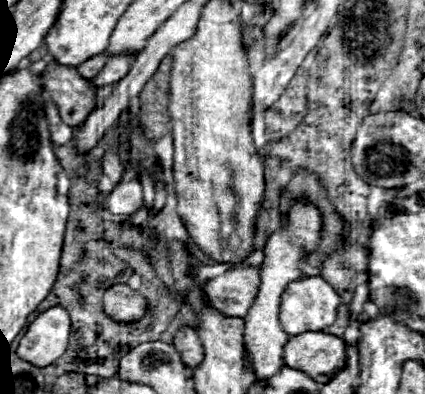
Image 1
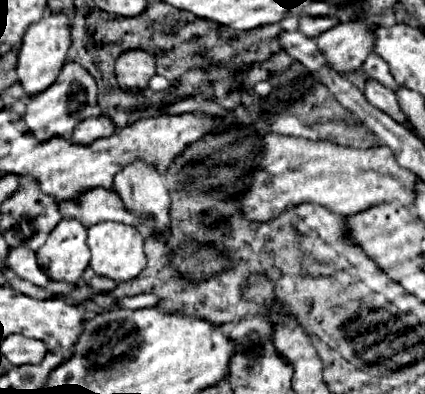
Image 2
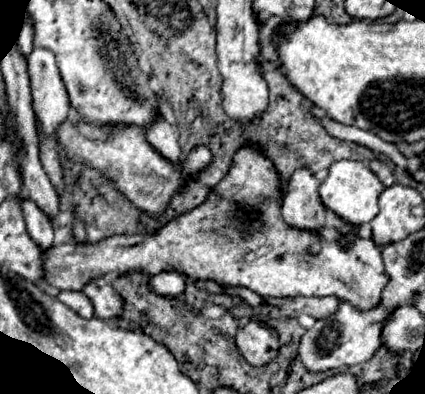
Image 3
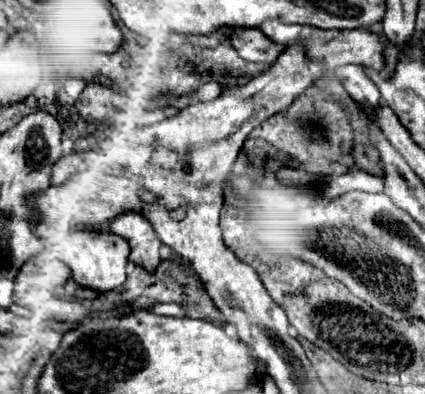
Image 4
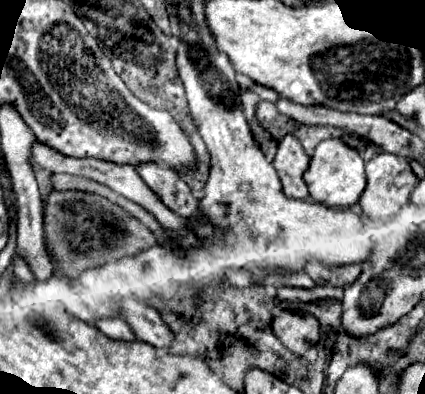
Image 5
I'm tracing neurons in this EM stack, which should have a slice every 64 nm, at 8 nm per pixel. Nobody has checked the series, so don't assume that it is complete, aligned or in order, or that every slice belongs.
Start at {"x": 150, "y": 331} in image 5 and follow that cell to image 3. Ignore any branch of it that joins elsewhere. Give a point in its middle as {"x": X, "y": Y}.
{"x": 107, "y": 304}

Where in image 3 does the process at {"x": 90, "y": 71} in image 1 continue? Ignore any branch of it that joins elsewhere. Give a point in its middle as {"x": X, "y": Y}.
{"x": 39, "y": 227}

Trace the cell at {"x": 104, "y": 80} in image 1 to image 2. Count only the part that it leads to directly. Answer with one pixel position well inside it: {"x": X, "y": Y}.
{"x": 384, "y": 100}

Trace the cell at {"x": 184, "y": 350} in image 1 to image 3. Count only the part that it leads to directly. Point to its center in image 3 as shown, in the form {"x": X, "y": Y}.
{"x": 320, "y": 307}

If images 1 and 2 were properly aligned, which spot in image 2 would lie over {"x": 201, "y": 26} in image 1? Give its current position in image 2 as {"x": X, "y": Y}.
{"x": 405, "y": 174}

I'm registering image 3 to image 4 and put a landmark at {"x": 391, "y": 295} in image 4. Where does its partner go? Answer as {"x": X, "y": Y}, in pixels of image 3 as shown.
{"x": 113, "y": 18}

